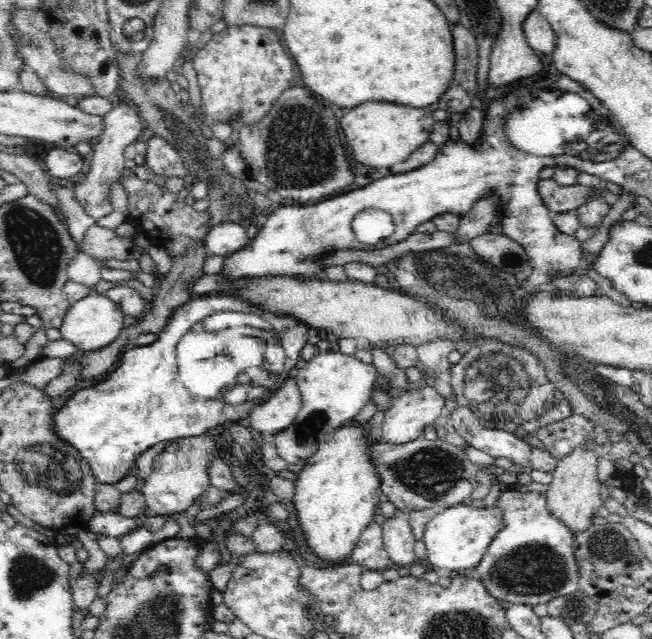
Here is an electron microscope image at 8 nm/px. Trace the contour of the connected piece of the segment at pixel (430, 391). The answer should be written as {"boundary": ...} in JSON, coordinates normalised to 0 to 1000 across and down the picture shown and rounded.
{"boundary":[[[656,603],[604,623],[584,664],[586,692],[621,695],[647,684],[650,670],[683,645],[683,628],[666,604]]]}

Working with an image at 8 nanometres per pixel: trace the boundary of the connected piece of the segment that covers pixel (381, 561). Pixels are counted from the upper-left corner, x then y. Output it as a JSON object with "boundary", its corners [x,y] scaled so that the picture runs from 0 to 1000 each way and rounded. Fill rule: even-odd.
{"boundary":[[[583,812],[567,817],[540,861],[534,883],[548,883],[558,892],[587,894],[600,887],[598,872],[590,859],[587,847],[587,828],[583,823]]]}

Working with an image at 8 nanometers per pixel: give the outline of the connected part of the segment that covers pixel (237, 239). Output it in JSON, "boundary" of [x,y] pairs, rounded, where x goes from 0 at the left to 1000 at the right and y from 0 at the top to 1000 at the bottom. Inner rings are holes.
{"boundary":[[[337,347],[317,363],[314,385],[321,399],[350,401],[371,393],[385,376],[377,358],[360,347]]]}

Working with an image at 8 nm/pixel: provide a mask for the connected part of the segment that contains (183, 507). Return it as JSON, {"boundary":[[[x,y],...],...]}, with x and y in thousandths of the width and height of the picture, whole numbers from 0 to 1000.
{"boundary":[[[328,681],[285,682],[271,692],[264,692],[258,700],[236,717],[233,742],[227,745],[218,764],[222,778],[225,809],[248,808],[259,811],[271,803],[282,803],[291,792],[299,789],[301,779],[308,776],[324,759],[319,732],[322,732],[322,720],[325,717],[339,717],[339,698],[328,689]]]}

